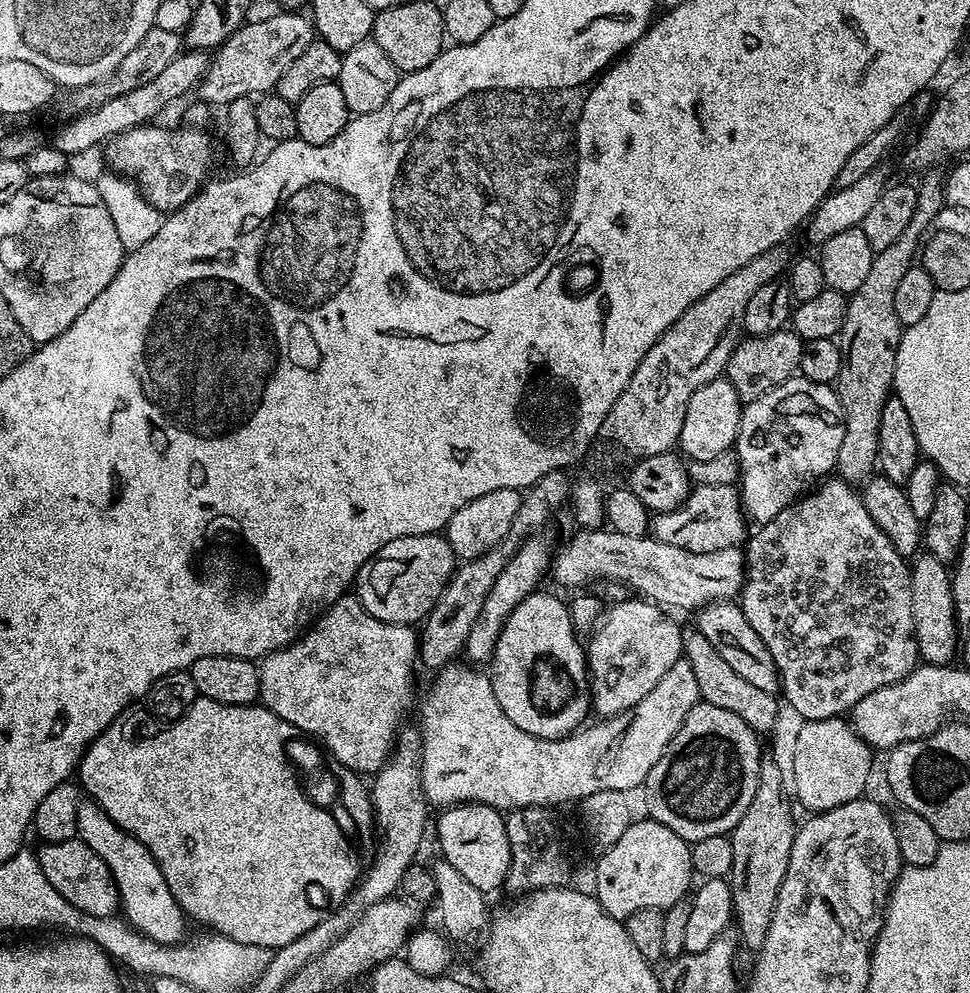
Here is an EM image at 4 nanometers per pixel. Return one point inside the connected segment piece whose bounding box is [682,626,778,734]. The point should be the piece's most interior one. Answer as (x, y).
(719, 685)

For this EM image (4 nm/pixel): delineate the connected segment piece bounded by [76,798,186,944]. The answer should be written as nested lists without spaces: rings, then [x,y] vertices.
[[[91,798],[81,799],[78,806],[76,834],[86,846],[90,846],[90,850],[94,850],[94,854],[98,854],[98,858],[102,858],[102,862],[106,862],[120,895],[120,908],[124,919],[137,932],[149,936],[154,942],[181,943],[185,939],[186,917],[174,894],[170,894],[170,886],[166,886],[166,878],[162,878],[162,870],[150,850],[146,850],[146,846],[142,846],[138,838],[123,832]]]

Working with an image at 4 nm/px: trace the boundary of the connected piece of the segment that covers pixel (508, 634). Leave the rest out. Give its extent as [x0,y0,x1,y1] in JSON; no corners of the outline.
[490,591,591,740]

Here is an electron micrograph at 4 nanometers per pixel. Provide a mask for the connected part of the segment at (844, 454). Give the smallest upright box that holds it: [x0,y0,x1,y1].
[834,170,945,486]

